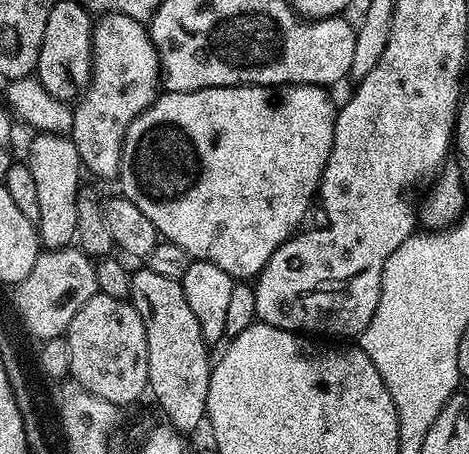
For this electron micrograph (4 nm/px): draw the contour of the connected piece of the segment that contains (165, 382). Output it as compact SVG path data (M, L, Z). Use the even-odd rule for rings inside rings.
M148 269L134 272L131 275L131 293L129 302L141 313L141 321L145 325L145 341L147 342L147 364L149 377L147 385L149 395L159 402L168 424L180 433L195 431L204 426L207 418L207 398L209 397L209 381L213 366L213 355L210 355L209 345L201 333L201 325L197 321L193 309L189 309L189 301L185 301L185 293L180 280L170 279Z

